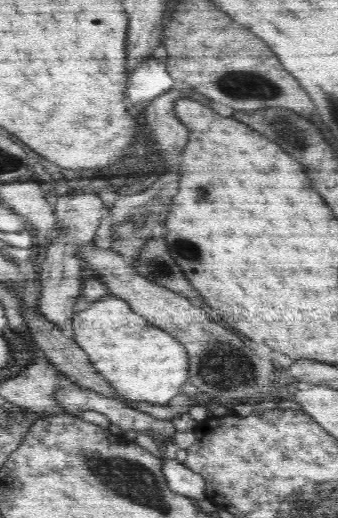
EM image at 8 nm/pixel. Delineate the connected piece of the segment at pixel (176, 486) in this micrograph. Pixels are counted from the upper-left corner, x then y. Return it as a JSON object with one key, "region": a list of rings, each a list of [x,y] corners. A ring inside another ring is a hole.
{"region":[[[166,459],[162,470],[171,491],[184,495],[194,502],[207,498],[205,479],[185,467],[185,464]]]}

